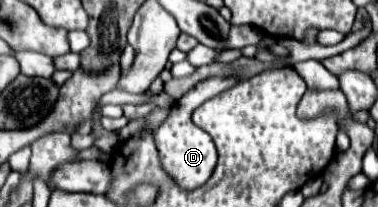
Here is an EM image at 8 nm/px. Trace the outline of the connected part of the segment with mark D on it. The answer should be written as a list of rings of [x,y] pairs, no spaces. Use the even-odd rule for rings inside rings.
[[[209,78],[209,80],[203,80],[199,82],[195,88],[191,88],[179,102],[175,102],[169,110],[169,116],[167,120],[153,132],[155,136],[155,144],[157,144],[157,150],[161,154],[161,162],[163,162],[163,168],[167,170],[167,174],[171,174],[181,188],[187,188],[187,190],[193,190],[197,186],[201,186],[213,172],[215,164],[217,164],[217,150],[215,150],[215,144],[211,140],[211,136],[201,130],[199,126],[193,124],[191,120],[191,114],[197,106],[201,106],[205,100],[213,98],[217,92],[223,92],[231,86],[235,86],[237,80],[235,78]]]

